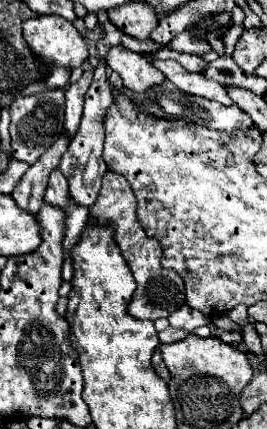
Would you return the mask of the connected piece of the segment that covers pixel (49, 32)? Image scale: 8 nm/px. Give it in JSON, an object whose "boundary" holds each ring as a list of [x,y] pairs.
{"boundary":[[[34,16],[22,22],[28,46],[48,64],[76,68],[88,58],[88,48],[78,30],[60,16]]]}

